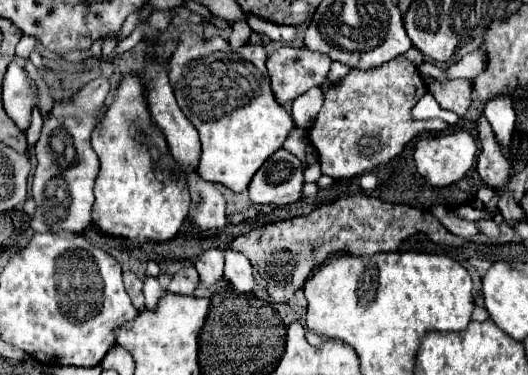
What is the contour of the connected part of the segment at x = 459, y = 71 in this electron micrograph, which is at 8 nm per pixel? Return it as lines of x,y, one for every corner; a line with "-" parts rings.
476,49
476,51
472,51
470,55
462,57
458,63
446,67
444,73
446,73
448,79
454,79
454,77
466,77
466,79
472,79
472,77
478,75
478,71
484,67
482,63
484,63
484,55
480,53
480,49

